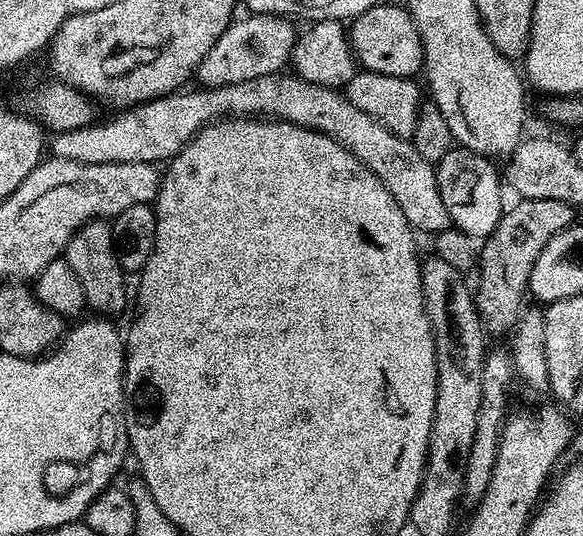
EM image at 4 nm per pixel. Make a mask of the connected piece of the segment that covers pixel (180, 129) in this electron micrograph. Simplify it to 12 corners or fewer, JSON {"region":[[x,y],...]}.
{"region":[[283,70],[179,90],[51,153],[169,162],[223,118],[277,118],[342,144],[415,233],[451,227],[435,165],[337,88]]}

